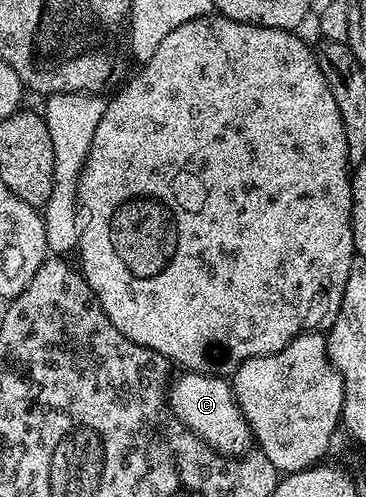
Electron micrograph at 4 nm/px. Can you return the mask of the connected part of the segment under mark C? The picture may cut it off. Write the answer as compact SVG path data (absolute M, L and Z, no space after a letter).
M183 370L178 374L180 376L176 380L174 377L170 381L167 394L171 413L216 452L232 458L244 455L252 447L253 437L247 419L235 401L230 383L222 376L206 376L200 372Z

